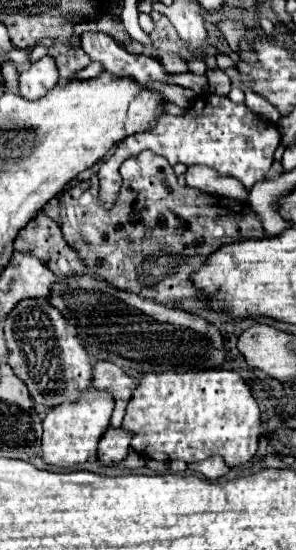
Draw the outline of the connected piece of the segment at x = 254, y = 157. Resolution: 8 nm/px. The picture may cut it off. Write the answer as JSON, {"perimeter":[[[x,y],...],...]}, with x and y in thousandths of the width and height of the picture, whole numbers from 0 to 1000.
{"perimeter":[[[696,173],[669,176],[635,205],[622,213],[588,213],[588,209],[547,209],[514,238],[459,242],[392,264],[385,278],[338,300],[331,322],[338,322],[338,355],[331,369],[358,380],[372,380],[385,369],[358,365],[392,365],[412,336],[405,322],[405,300],[446,285],[466,282],[493,271],[561,285],[574,300],[595,296],[628,296],[635,304],[649,300],[703,300],[723,304],[750,318],[784,318],[824,333],[831,344],[851,344],[858,333],[899,325],[899,311],[912,307],[926,293],[926,275],[946,260],[946,238],[932,235],[926,224],[878,216],[865,205],[851,205],[824,187],[797,191],[770,176],[743,173]]]}

